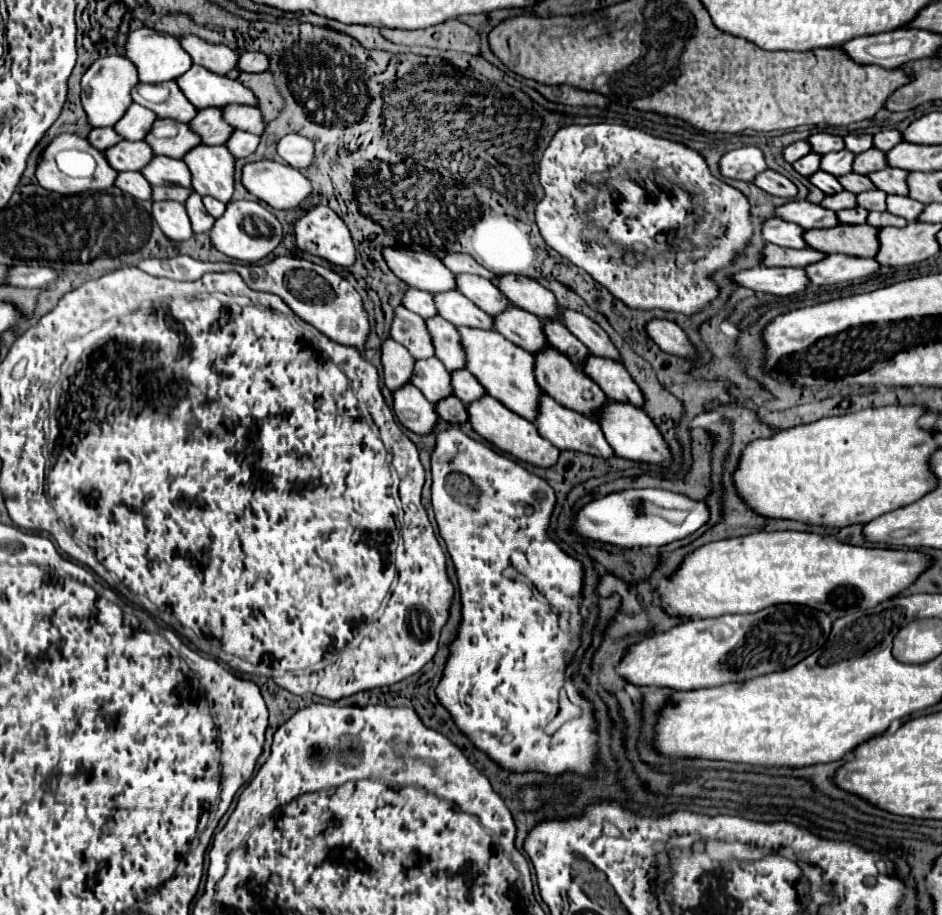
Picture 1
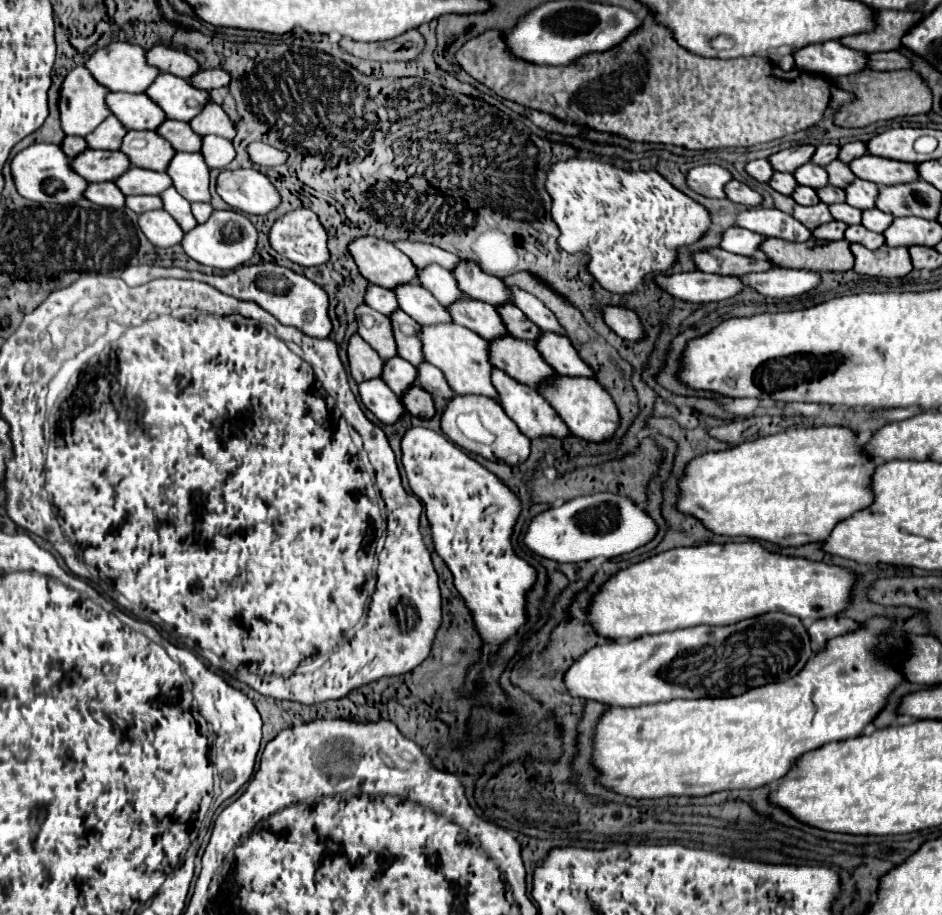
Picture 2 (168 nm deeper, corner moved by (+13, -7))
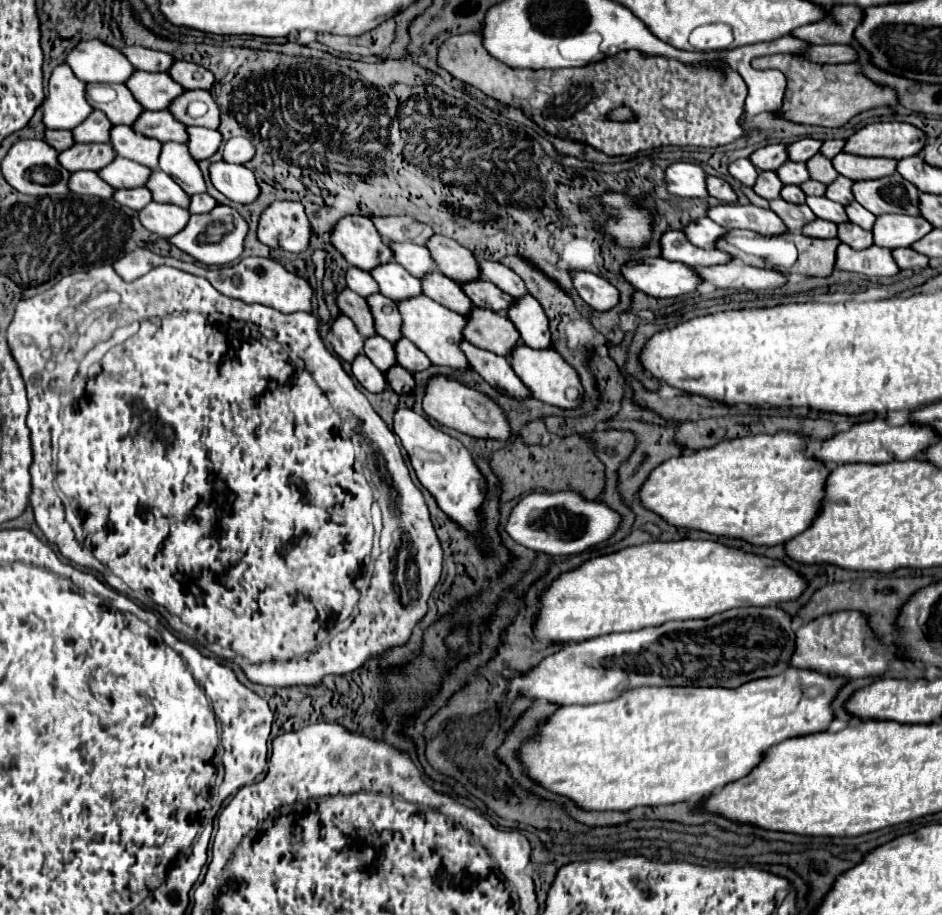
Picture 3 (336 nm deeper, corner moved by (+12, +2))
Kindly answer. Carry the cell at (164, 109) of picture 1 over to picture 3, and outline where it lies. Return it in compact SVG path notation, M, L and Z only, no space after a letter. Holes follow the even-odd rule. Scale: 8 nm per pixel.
M111 85L111 87L117 91L115 101L111 101L111 103L89 101L91 107L103 111L113 125L133 125L133 121L139 117L143 107L135 101L135 97L129 93L129 89L125 85Z

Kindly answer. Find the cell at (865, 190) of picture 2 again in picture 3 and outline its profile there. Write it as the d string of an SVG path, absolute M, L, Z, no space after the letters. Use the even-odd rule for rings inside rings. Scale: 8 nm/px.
M837 177L835 183L827 185L827 191L825 191L825 197L835 201L835 203L841 203L841 205L849 205L853 201L853 195L851 195L851 181L845 179L845 177Z

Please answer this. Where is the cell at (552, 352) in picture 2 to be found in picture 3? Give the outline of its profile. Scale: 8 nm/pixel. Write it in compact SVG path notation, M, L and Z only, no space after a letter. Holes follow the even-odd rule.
M531 295L515 297L507 309L507 319L513 321L517 327L521 341L533 349L549 349L551 347L551 333L549 333L549 319L543 313L539 301Z

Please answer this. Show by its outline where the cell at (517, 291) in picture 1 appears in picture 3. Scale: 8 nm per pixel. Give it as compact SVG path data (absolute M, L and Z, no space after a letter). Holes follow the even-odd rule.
M433 235L427 239L425 247L429 249L429 253L433 253L437 269L449 279L457 283L467 283L479 277L475 255L469 249L461 247L457 241L443 235Z

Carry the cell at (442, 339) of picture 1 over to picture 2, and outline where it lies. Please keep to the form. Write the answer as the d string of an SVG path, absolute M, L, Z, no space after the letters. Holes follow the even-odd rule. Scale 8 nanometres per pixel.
M398 310L390 316L392 328L394 328L394 338L398 344L398 356L416 364L424 362L424 352L420 350L420 324L412 320L406 312Z

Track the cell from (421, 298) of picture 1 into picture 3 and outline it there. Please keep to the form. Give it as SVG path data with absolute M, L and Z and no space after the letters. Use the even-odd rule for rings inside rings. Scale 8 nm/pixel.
M349 267L347 273L345 273L345 281L347 281L347 287L351 291L355 291L357 295L361 297L367 297L367 295L373 295L379 291L375 279L367 273L367 271L361 271L357 267Z

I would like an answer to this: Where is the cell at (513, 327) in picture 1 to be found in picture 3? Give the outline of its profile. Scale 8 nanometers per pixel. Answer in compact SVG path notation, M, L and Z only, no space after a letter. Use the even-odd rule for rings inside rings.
M429 271L429 275L425 275L425 279L421 279L421 285L423 285L425 295L429 295L433 301L437 301L461 315L467 315L473 307L471 299L461 291L461 287L439 271Z

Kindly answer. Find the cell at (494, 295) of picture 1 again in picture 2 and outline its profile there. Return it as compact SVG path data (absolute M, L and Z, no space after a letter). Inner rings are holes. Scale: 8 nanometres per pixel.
M432 264L432 266L424 268L424 270L418 270L418 282L424 288L428 288L436 296L436 300L440 304L444 304L444 306L466 298L458 288L456 278L448 270L444 270L444 268L436 266L436 264Z

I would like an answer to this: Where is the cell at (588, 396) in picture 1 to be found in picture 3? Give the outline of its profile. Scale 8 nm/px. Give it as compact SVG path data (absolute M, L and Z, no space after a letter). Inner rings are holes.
M473 307L473 311L467 315L463 339L479 349L507 357L519 343L519 333L503 313Z

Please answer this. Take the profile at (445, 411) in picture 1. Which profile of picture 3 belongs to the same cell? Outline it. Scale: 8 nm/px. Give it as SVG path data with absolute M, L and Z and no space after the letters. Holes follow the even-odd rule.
M401 365L389 367L389 371L385 371L385 379L387 379L387 385L389 385L397 395L405 395L405 393L411 393L411 391L415 389L413 375L411 375L409 371L405 371Z

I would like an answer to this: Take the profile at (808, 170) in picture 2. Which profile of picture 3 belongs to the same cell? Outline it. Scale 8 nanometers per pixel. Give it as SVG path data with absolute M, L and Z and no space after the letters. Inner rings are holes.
M785 161L775 173L777 173L777 177L781 179L783 185L801 185L803 181L809 179L809 173L805 169L805 163Z

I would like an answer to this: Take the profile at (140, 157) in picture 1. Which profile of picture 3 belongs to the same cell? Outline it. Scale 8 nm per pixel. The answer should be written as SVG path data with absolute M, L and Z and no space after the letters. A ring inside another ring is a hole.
M87 143L87 145L73 145L65 151L59 153L59 163L65 167L69 173L89 169L89 171L99 171L105 165L113 161L115 153L109 143Z

